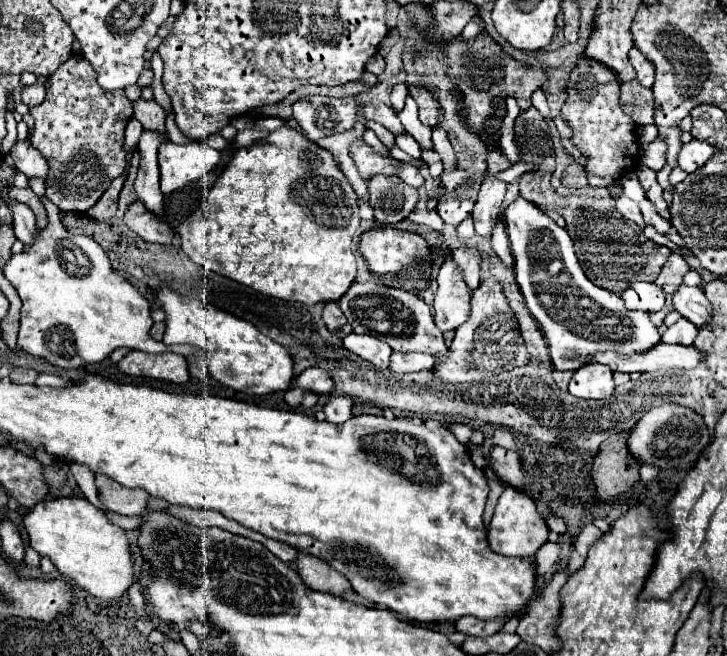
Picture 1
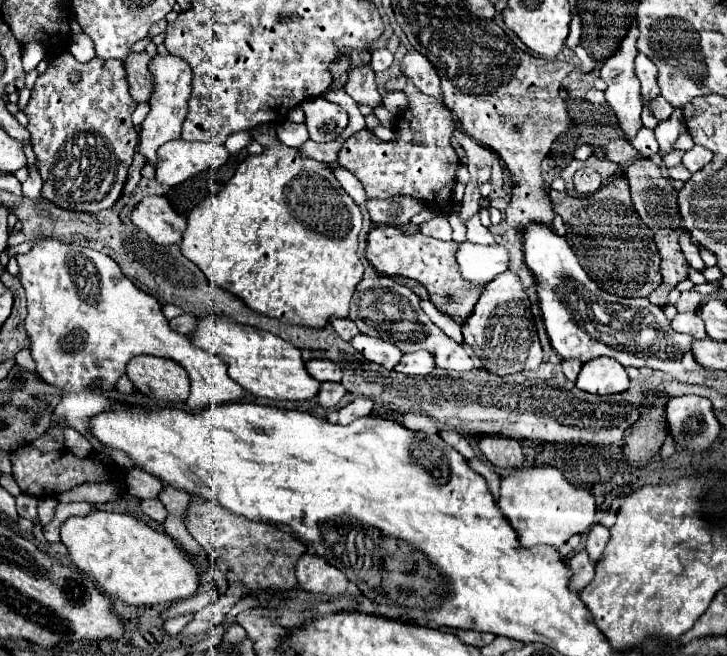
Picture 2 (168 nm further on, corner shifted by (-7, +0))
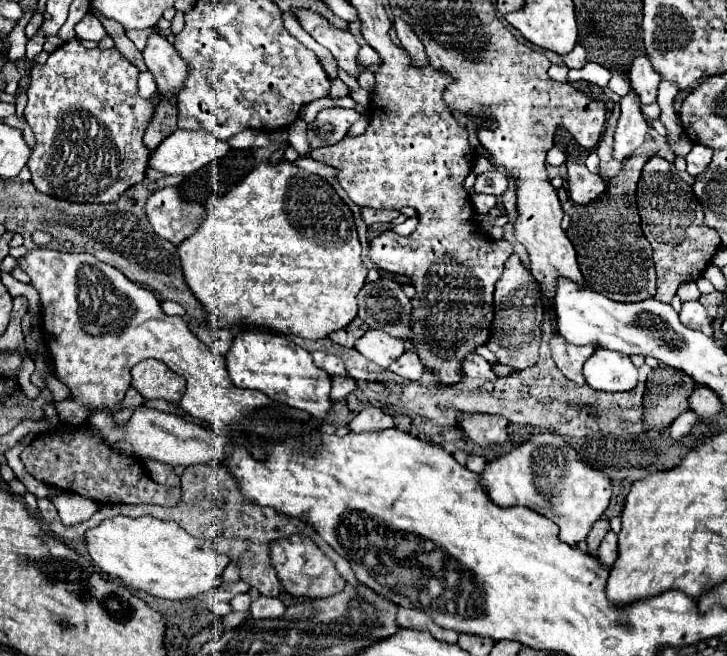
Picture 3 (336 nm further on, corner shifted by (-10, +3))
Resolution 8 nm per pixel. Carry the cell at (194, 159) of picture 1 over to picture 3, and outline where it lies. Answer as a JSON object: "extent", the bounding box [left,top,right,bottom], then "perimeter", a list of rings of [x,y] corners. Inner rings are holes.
{"extent":[150,129,230,175],"perimeter":[[[178,129],[150,155],[150,167],[164,175],[190,175],[228,151],[230,145],[210,133]]]}

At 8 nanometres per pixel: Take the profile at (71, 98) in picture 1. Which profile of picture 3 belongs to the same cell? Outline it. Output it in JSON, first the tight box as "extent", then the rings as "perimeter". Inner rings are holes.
{"extent":[24,39,154,203],"perimeter":[[[76,39],[64,43],[62,47],[58,47],[46,63],[42,65],[32,65],[32,85],[28,89],[28,105],[24,109],[24,115],[26,115],[26,121],[30,125],[30,129],[34,131],[36,135],[36,147],[28,159],[28,169],[32,173],[32,183],[34,187],[40,191],[40,193],[48,193],[52,197],[60,197],[60,199],[68,199],[68,201],[74,201],[74,203],[112,203],[112,201],[118,201],[120,195],[140,183],[144,179],[144,171],[148,167],[148,151],[142,143],[142,137],[144,137],[144,131],[152,119],[152,113],[154,113],[154,103],[152,101],[146,101],[138,95],[138,87],[136,87],[136,79],[138,79],[138,69],[126,61],[116,47],[112,49],[106,49],[106,51],[100,51],[100,49],[86,49],[82,47]]]}

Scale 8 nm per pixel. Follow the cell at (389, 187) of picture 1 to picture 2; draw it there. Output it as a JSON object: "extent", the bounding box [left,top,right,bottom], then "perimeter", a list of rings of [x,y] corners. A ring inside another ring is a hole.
{"extent":[365,196,423,226],"perimeter":[[[393,196],[389,200],[367,200],[365,208],[371,216],[373,224],[387,224],[387,226],[403,226],[415,214],[423,210],[421,200],[417,198],[401,198]]]}

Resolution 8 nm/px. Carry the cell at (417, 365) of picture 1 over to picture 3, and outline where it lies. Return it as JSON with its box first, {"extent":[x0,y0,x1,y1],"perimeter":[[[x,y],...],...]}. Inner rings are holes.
{"extent":[388,349,424,381],"perimeter":[[[408,349],[396,363],[392,363],[390,367],[388,367],[390,371],[394,371],[396,375],[400,375],[400,377],[404,377],[404,379],[410,379],[410,381],[418,381],[420,377],[422,377],[422,373],[424,373],[424,365],[422,365],[422,361],[420,361],[420,357],[412,351],[412,349]]]}

